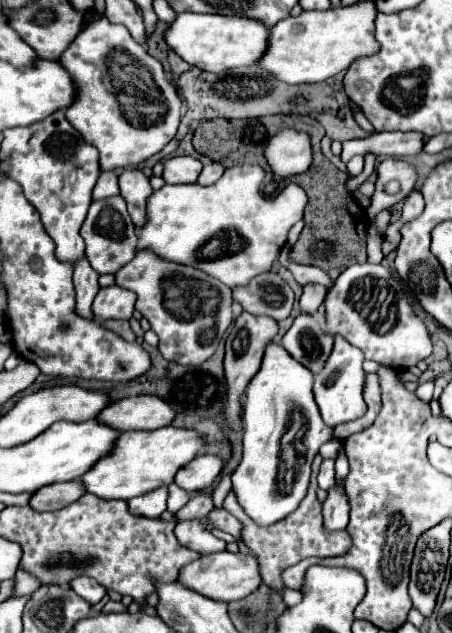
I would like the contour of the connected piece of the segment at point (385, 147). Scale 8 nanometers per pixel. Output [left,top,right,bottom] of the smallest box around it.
[341,131,423,163]

